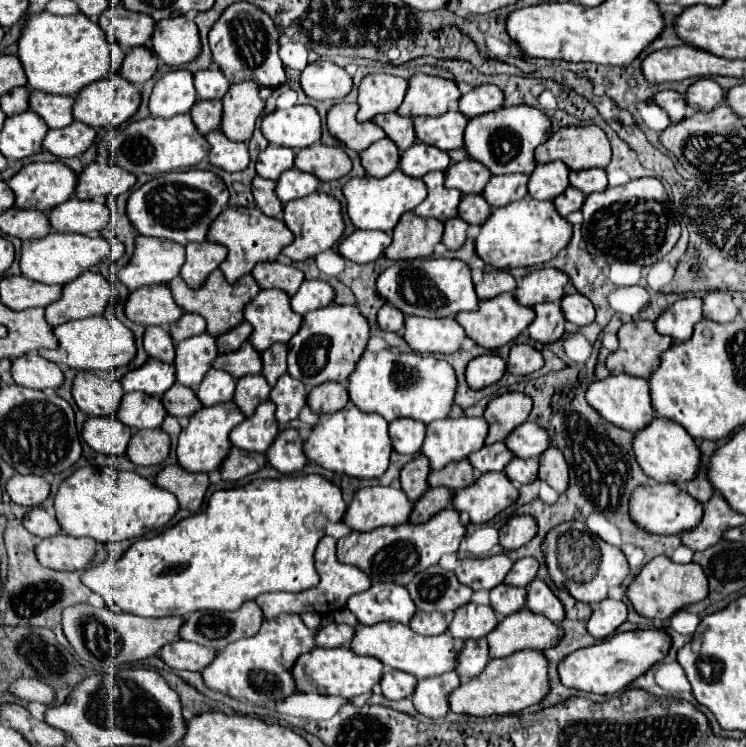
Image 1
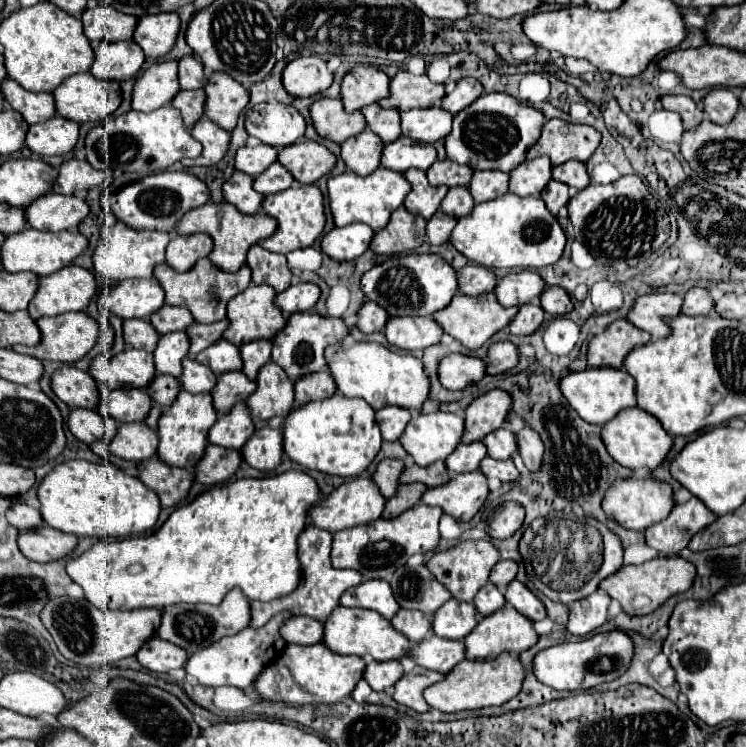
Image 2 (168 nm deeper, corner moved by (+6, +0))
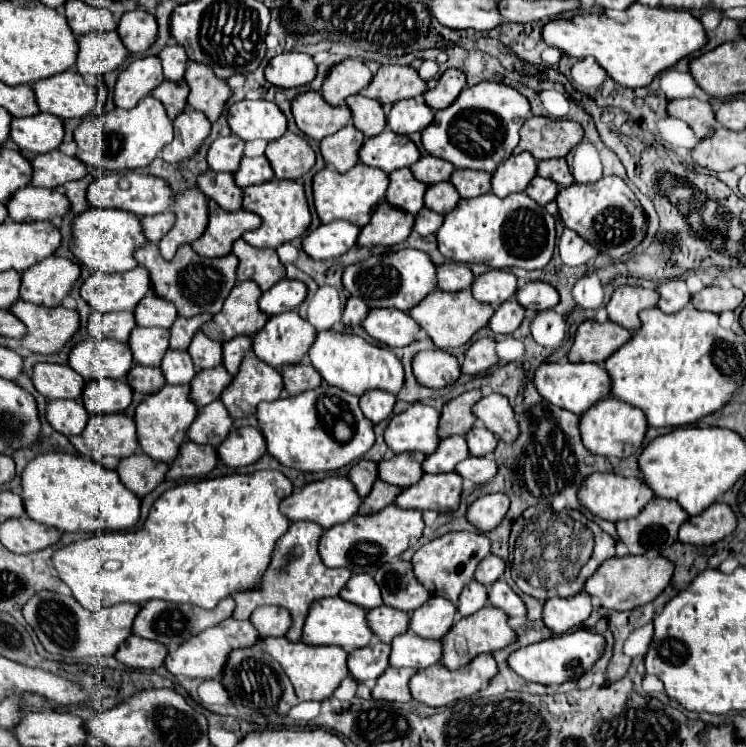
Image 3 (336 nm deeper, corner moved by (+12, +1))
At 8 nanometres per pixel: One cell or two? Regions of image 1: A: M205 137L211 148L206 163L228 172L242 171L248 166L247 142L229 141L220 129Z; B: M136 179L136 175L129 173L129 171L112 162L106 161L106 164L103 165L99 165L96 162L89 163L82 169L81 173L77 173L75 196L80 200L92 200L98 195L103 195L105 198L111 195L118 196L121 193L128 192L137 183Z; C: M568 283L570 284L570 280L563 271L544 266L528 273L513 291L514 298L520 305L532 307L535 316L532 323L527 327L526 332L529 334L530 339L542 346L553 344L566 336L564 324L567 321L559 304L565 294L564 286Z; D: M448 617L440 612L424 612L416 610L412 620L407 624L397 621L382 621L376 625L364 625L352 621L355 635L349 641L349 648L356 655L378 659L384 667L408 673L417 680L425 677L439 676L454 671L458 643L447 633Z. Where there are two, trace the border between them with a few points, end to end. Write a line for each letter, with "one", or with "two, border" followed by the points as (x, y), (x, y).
A: one
B: one
C: two, border (558, 304), (547, 301), (531, 306)
D: two, border (406, 624), (420, 634), (438, 635), (443, 632), (446, 633)

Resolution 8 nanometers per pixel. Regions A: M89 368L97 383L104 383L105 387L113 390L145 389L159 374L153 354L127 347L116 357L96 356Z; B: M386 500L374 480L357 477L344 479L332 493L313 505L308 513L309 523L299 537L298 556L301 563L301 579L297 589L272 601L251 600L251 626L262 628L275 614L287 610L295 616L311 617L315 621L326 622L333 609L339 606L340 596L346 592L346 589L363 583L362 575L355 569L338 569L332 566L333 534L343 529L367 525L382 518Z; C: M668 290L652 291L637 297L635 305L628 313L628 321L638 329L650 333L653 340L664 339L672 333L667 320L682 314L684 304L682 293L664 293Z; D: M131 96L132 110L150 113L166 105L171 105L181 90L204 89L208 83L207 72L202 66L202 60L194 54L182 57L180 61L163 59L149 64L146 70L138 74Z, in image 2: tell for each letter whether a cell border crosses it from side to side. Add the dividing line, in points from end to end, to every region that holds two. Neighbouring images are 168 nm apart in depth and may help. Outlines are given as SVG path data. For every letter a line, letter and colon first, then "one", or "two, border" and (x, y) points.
A: one
B: two, border (309, 522), (321, 528), (333, 533)
C: one
D: two, border (178, 61), (177, 79), (181, 89)

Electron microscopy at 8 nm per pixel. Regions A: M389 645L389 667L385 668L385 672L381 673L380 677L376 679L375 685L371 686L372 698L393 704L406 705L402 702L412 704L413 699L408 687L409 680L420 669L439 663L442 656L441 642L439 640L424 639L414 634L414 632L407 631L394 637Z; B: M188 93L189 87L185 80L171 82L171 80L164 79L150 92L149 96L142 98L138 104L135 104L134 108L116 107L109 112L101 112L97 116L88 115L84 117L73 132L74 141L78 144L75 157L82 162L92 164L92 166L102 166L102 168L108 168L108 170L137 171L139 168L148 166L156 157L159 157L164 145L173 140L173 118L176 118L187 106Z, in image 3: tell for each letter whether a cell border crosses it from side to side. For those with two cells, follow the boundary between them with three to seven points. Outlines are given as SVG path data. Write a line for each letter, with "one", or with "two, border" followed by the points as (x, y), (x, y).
A: two, border (389, 666), (407, 666), (412, 667), (416, 671)
B: two, border (149, 95), (152, 95), (159, 101), (165, 112), (172, 119)

